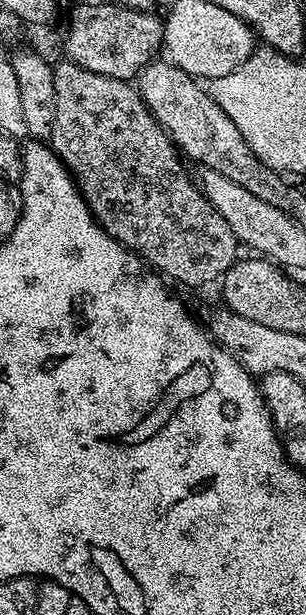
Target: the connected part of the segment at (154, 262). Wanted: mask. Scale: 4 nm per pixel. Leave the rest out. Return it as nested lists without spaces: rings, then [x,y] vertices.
[[[67,59],[60,61],[53,64],[56,117],[52,121],[48,145],[73,175],[94,220],[117,243],[133,251],[167,280],[175,279],[186,287],[202,287],[213,279],[214,282],[221,280],[226,270],[239,258],[238,239],[232,229],[228,229],[228,221],[216,213],[188,171],[182,168],[183,160],[178,148],[170,140],[170,134],[146,108],[137,86],[124,79],[92,73]]]

